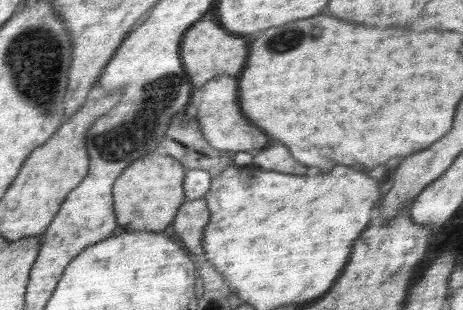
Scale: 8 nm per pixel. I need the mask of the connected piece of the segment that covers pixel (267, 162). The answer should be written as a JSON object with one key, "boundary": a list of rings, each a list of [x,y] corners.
{"boundary":[[[282,144],[268,146],[260,154],[254,153],[253,165],[265,169],[280,172],[284,174],[306,175],[311,173],[308,168],[296,164],[296,160],[290,156],[288,148]]]}

